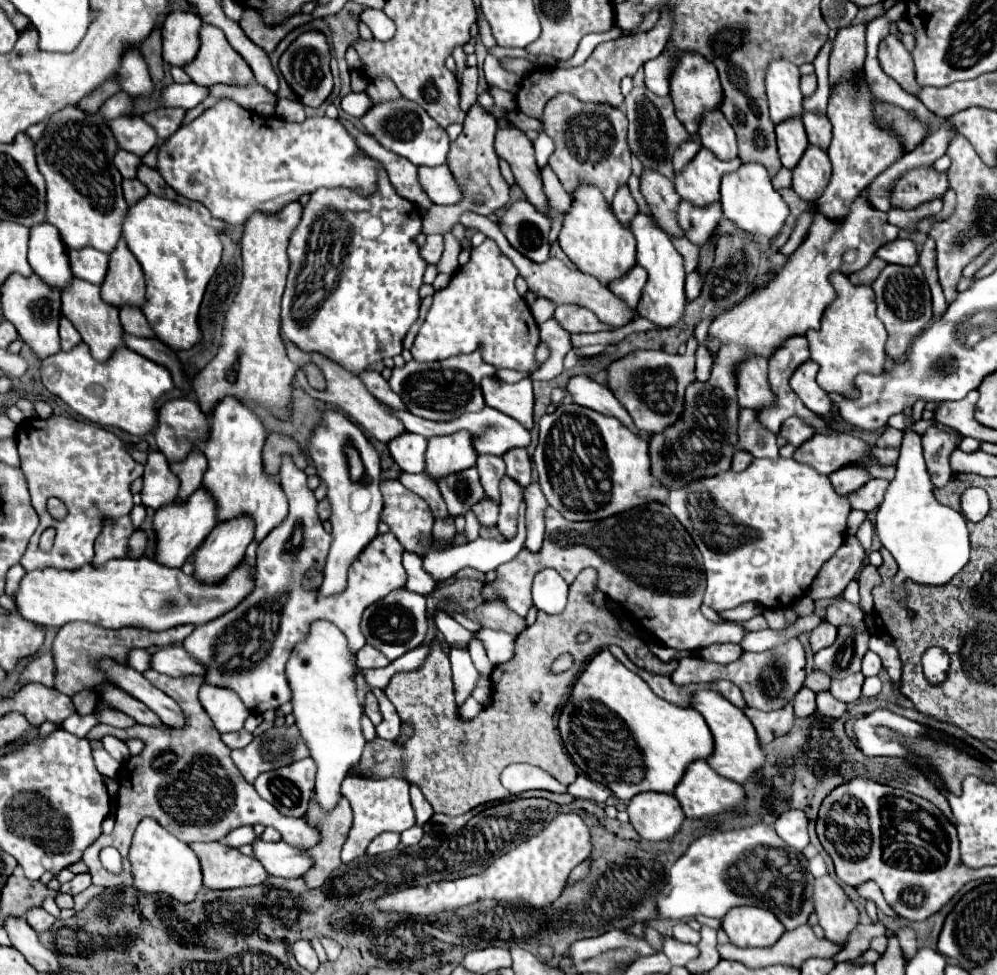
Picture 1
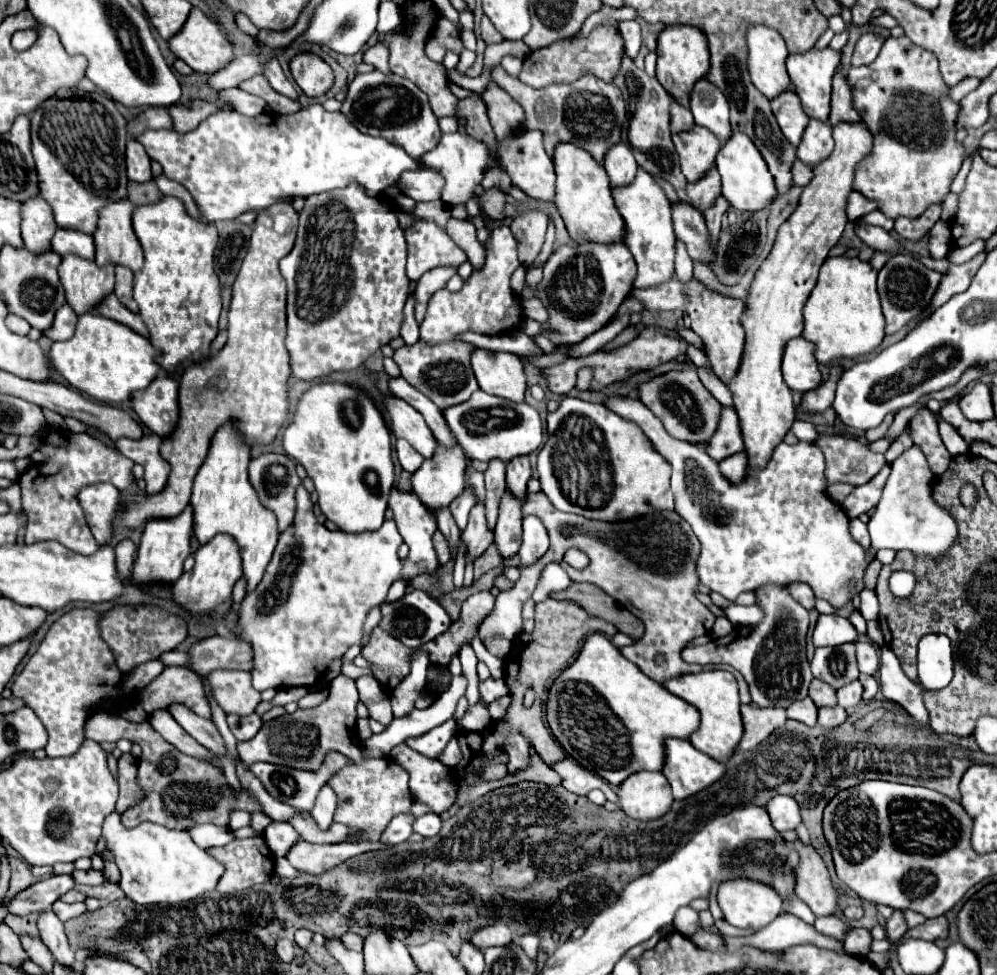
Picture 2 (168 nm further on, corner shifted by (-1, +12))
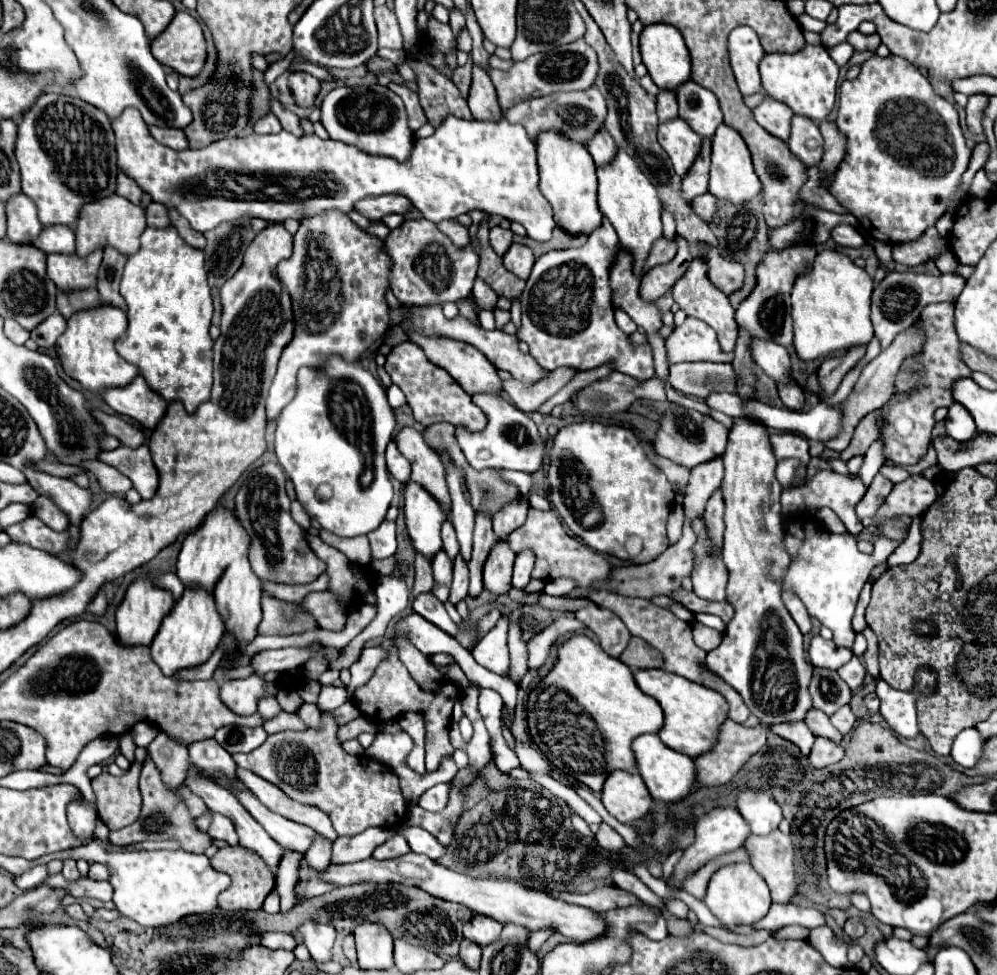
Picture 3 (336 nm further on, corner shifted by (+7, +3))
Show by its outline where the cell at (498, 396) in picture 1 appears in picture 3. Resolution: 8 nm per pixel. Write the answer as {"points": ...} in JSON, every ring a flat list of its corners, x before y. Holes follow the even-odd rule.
{"points":[[406,334,406,336,408,336,408,340,418,342,418,346,422,346,422,350,426,350,426,356,430,358,430,362,434,362,436,366,442,366,466,392,500,394,500,378,496,374,496,368,480,350,474,350,474,346,468,346,466,342,458,342,452,338,430,338,426,334]]}

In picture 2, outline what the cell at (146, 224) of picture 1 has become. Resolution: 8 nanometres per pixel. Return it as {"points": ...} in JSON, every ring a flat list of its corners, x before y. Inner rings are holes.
{"points":[[162,197,158,203,140,205,132,213,134,233,144,249,144,267,134,275,134,299,140,307,140,317,150,331,150,343,162,353,158,363,166,371,174,371,180,361,198,361,208,355,208,345,218,333,218,317,222,309,220,285,214,271,214,249,218,231,206,219,198,221,186,213,182,201]]}

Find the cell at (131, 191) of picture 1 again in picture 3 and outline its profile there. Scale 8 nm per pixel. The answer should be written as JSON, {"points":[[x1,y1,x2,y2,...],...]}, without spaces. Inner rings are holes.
{"points":[[152,202,152,204,146,208,146,220,148,220,148,226,152,226,152,228,168,228,168,226,170,226,168,208,162,206,162,204]]}

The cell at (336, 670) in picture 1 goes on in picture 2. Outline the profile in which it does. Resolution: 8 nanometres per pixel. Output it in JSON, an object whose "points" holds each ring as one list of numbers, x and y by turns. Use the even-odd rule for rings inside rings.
{"points":[[326,783,320,789,318,799,316,799,316,805,312,809,312,815,314,815,314,819,316,819,316,823,318,823,320,829,328,829,330,827,332,817,334,817,334,811,336,811,336,803,338,803,338,795]]}

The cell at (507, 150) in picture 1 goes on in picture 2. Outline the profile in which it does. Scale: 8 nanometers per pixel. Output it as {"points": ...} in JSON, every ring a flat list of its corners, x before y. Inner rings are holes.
{"points":[[496,83,488,85,488,89,482,93,482,99,486,103,488,117,492,121,498,141,504,141,504,137,524,127,522,107,506,91,502,91]]}

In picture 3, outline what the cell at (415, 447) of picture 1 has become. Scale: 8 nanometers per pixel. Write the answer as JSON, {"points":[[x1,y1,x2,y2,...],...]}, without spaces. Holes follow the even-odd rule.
{"points":[[394,442,388,444,386,450,386,464,388,464,388,472,400,480,402,484,406,484,410,480,410,462,398,452,398,446]]}

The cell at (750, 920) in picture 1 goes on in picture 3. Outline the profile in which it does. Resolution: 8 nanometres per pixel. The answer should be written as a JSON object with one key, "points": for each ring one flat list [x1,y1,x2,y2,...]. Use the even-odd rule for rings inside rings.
{"points":[[738,862,738,864,722,866,712,874,706,896,704,896,704,904,726,926,736,926,736,924,754,924,760,918,764,918,772,900,770,900,768,886,760,878,760,874,748,862]]}

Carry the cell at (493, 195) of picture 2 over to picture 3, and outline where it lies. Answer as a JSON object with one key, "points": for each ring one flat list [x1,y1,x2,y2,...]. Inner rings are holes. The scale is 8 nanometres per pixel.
{"points":[[500,226,490,228,490,246,494,248,494,252,498,256,504,256,506,250,510,248,510,244,512,244,512,232,510,230,502,230]]}

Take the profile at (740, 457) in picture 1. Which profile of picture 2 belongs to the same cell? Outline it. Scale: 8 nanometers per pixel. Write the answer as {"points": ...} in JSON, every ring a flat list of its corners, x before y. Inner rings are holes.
{"points":[[744,451,734,453,734,457,726,457,726,461,720,461,720,469,722,475,728,477,730,481,740,481,746,473,746,463,748,463,748,455]]}

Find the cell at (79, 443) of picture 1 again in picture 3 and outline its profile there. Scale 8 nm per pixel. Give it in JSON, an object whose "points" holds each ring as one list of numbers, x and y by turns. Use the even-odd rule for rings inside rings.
{"points":[[30,516,20,524,8,526,6,532,14,542,22,542,22,544,28,544,32,548,38,548,38,550,44,550,50,554,62,552,64,546,68,544,66,532,58,534,58,532,50,530,37,516]]}

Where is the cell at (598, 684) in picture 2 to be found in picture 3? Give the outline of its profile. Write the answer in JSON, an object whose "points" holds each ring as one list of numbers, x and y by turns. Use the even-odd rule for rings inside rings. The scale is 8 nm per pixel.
{"points":[[574,634,558,646,556,664,530,692,526,702,526,722,532,742,536,742,554,768,586,784,594,794,600,794,602,782,612,770,636,770,630,742,642,734,658,732,662,728,662,718,660,704,636,686,632,670,618,658,608,656,602,646,586,634]]}

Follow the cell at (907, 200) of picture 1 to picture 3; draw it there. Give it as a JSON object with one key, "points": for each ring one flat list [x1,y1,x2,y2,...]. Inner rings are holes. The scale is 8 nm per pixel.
{"points":[[872,56,868,58,862,66,860,66,860,74,856,80,846,80,842,82,840,86,840,106,838,106,838,118,836,118,836,126,838,130,842,132,842,136,846,138,846,154,844,154,844,160,840,162,836,174,834,174,834,180,832,180,832,186,830,186,830,194,834,194,834,198,846,208,850,210,856,218,858,218,858,224,860,228,870,236,870,238,876,238,876,240,882,240,886,244,900,244,900,242,914,242,918,240,926,228,934,226,938,222,938,218,946,212,946,208,950,206,952,198,954,198,954,192,960,188,962,184,962,174,966,172,968,164,970,164,970,156,972,156,972,150,966,146,966,138,962,134,962,128,958,124,958,112,954,108,954,104,950,104,948,100,944,100,942,96,934,94,930,82,904,58,900,56,886,56,886,58,880,58,880,56]]}

